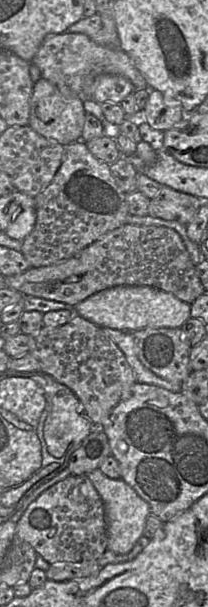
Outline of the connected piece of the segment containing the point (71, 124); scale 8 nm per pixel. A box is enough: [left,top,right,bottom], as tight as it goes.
[28,77,86,146]

